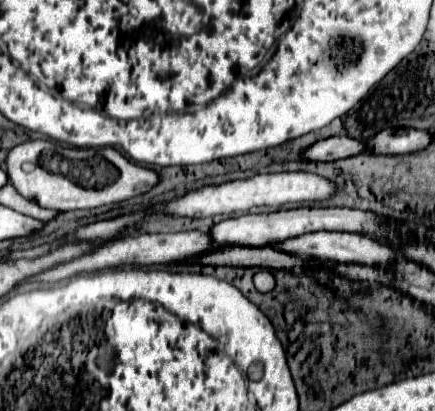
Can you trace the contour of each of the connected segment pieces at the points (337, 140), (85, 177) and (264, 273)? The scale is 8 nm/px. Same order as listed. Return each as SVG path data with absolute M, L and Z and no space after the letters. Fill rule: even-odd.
M334 136L334 138L326 138L316 142L314 146L310 146L304 152L304 158L308 160L342 160L342 158L350 158L356 154L366 152L368 146L364 140L356 140L356 138L348 138L348 136Z
M30 140L16 146L10 150L6 164L10 184L18 188L22 196L28 196L42 208L60 212L130 200L150 192L160 180L158 172L126 160L114 148L62 148L50 140Z
M258 270L254 274L254 286L258 292L270 292L274 288L274 284L276 284L276 280L270 270Z

